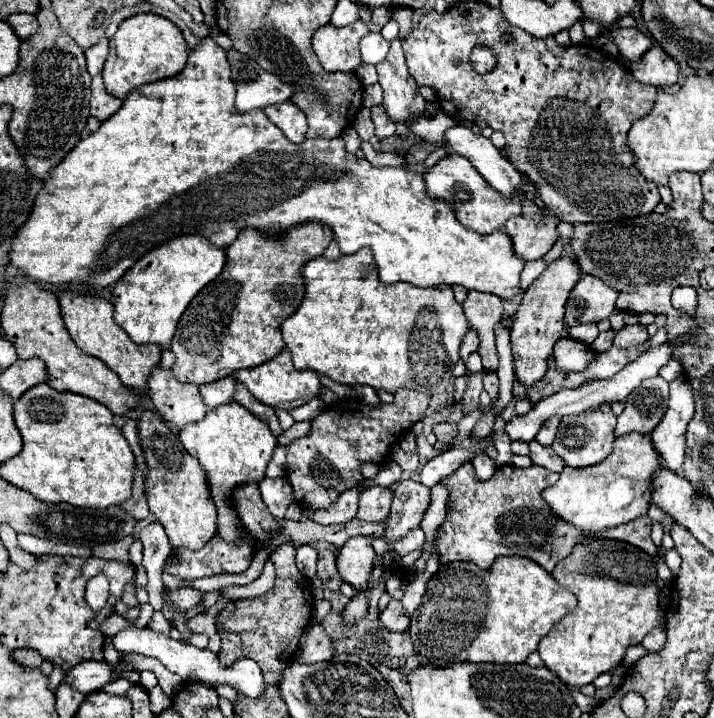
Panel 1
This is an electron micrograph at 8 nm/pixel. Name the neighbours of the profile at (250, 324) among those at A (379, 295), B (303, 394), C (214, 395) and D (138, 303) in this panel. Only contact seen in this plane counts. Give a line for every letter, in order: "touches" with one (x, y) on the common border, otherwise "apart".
A: touches (301, 300)
B: touches (260, 364)
C: touches (216, 379)
D: touches (195, 295)

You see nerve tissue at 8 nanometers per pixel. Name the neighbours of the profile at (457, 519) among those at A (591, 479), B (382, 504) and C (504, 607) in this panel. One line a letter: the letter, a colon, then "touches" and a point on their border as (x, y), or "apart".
A: touches (572, 523)
B: apart
C: touches (496, 559)

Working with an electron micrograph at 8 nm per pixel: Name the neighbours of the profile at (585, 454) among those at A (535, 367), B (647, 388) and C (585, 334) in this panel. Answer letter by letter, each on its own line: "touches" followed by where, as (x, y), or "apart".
A: apart
B: touches (614, 427)
C: apart

